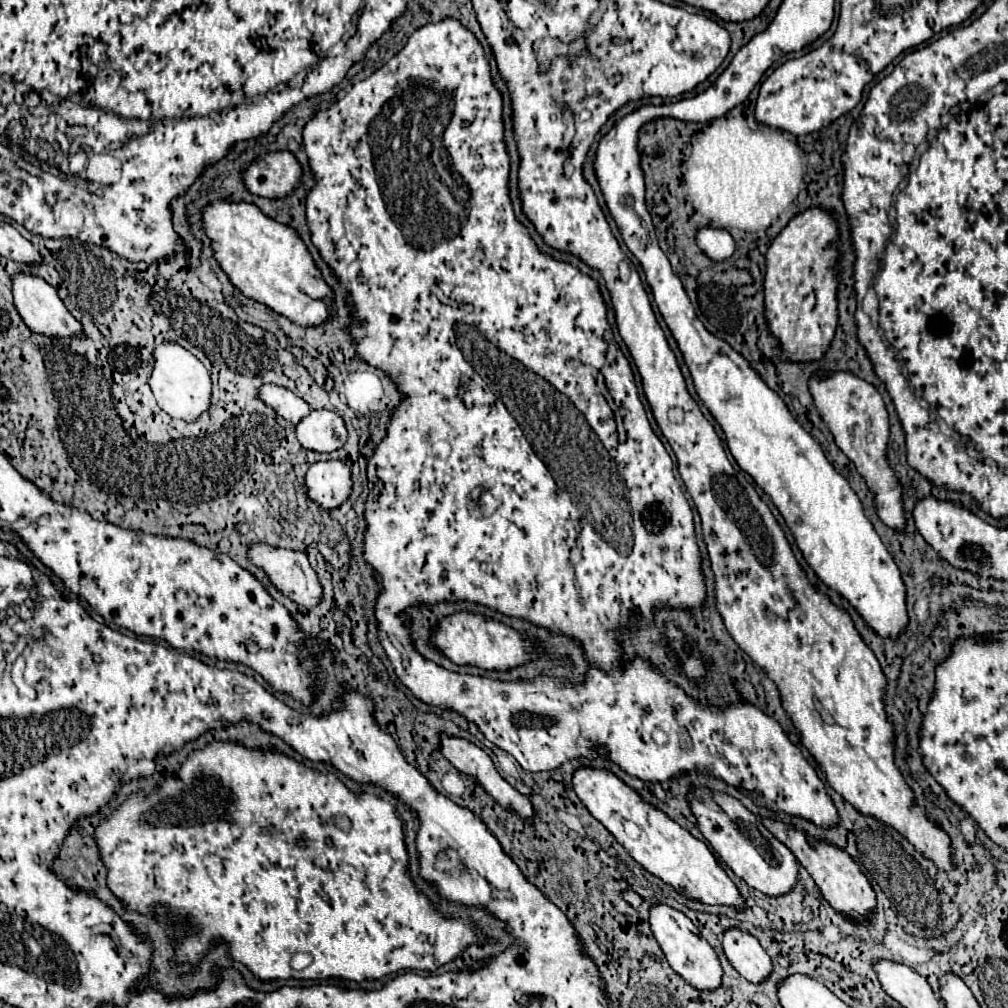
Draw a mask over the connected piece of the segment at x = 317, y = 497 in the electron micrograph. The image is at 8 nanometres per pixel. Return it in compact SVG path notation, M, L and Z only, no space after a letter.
M340 460L314 462L304 476L308 498L322 508L338 508L352 488L350 470Z

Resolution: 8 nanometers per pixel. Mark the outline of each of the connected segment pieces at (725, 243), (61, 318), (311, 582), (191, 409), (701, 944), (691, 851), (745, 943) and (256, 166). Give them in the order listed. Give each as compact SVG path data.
M700 228L698 230L698 246L708 254L712 260L720 262L734 254L734 240L726 230L712 230L712 228Z
M16 272L12 274L12 294L14 294L14 306L18 314L22 316L24 324L32 332L40 332L46 336L72 336L80 334L80 324L70 316L66 306L56 294L56 288L50 286L44 278L34 276L30 272Z
M252 542L248 546L248 560L254 566L258 566L260 570L264 570L264 574L270 578L270 582L284 596L288 596L290 600L294 600L296 604L302 604L306 608L318 604L322 588L320 588L320 582L318 582L316 572L310 568L310 562L306 558L306 554L294 552L294 550L288 550L288 548L274 548L274 546L268 546L264 542Z
M176 342L158 344L152 352L152 358L154 358L154 368L152 368L148 384L154 392L158 406L172 418L180 418L186 422L196 420L210 404L212 384L210 384L210 374L204 368L204 364L192 352L188 352L184 346Z
M656 904L650 910L650 926L652 932L662 948L662 952L666 954L666 960L670 964L670 968L682 976L692 988L696 990L716 990L722 986L722 966L720 960L716 956L716 952L712 950L712 946L700 936L698 928L692 924L692 920L688 920L682 912L668 908L666 904Z
M582 768L574 774L572 782L578 798L590 810L590 814L606 826L606 830L624 846L630 858L638 862L646 872L660 878L664 884L672 886L688 900L712 906L730 906L736 912L746 910L746 902L740 890L728 878L724 868L720 868L708 846L696 840L690 832L682 830L664 812L650 806L648 802L642 802L640 796L612 772Z
M736 928L726 930L722 946L728 962L748 982L762 984L772 974L772 960L754 936Z
M276 150L252 160L242 172L242 178L248 192L264 198L282 198L298 186L300 174L302 168L294 154Z

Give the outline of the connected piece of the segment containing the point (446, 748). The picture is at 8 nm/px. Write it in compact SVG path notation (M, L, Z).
M442 736L442 752L444 756L454 764L456 770L474 776L488 794L494 796L494 800L506 808L514 808L518 814L522 814L524 818L532 818L532 804L526 796L518 794L506 780L502 780L502 776L496 772L490 756L462 740L462 738L448 738Z

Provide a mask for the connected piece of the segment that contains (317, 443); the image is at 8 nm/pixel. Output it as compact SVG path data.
M312 410L296 424L296 438L306 450L334 452L346 442L346 426L336 412Z

